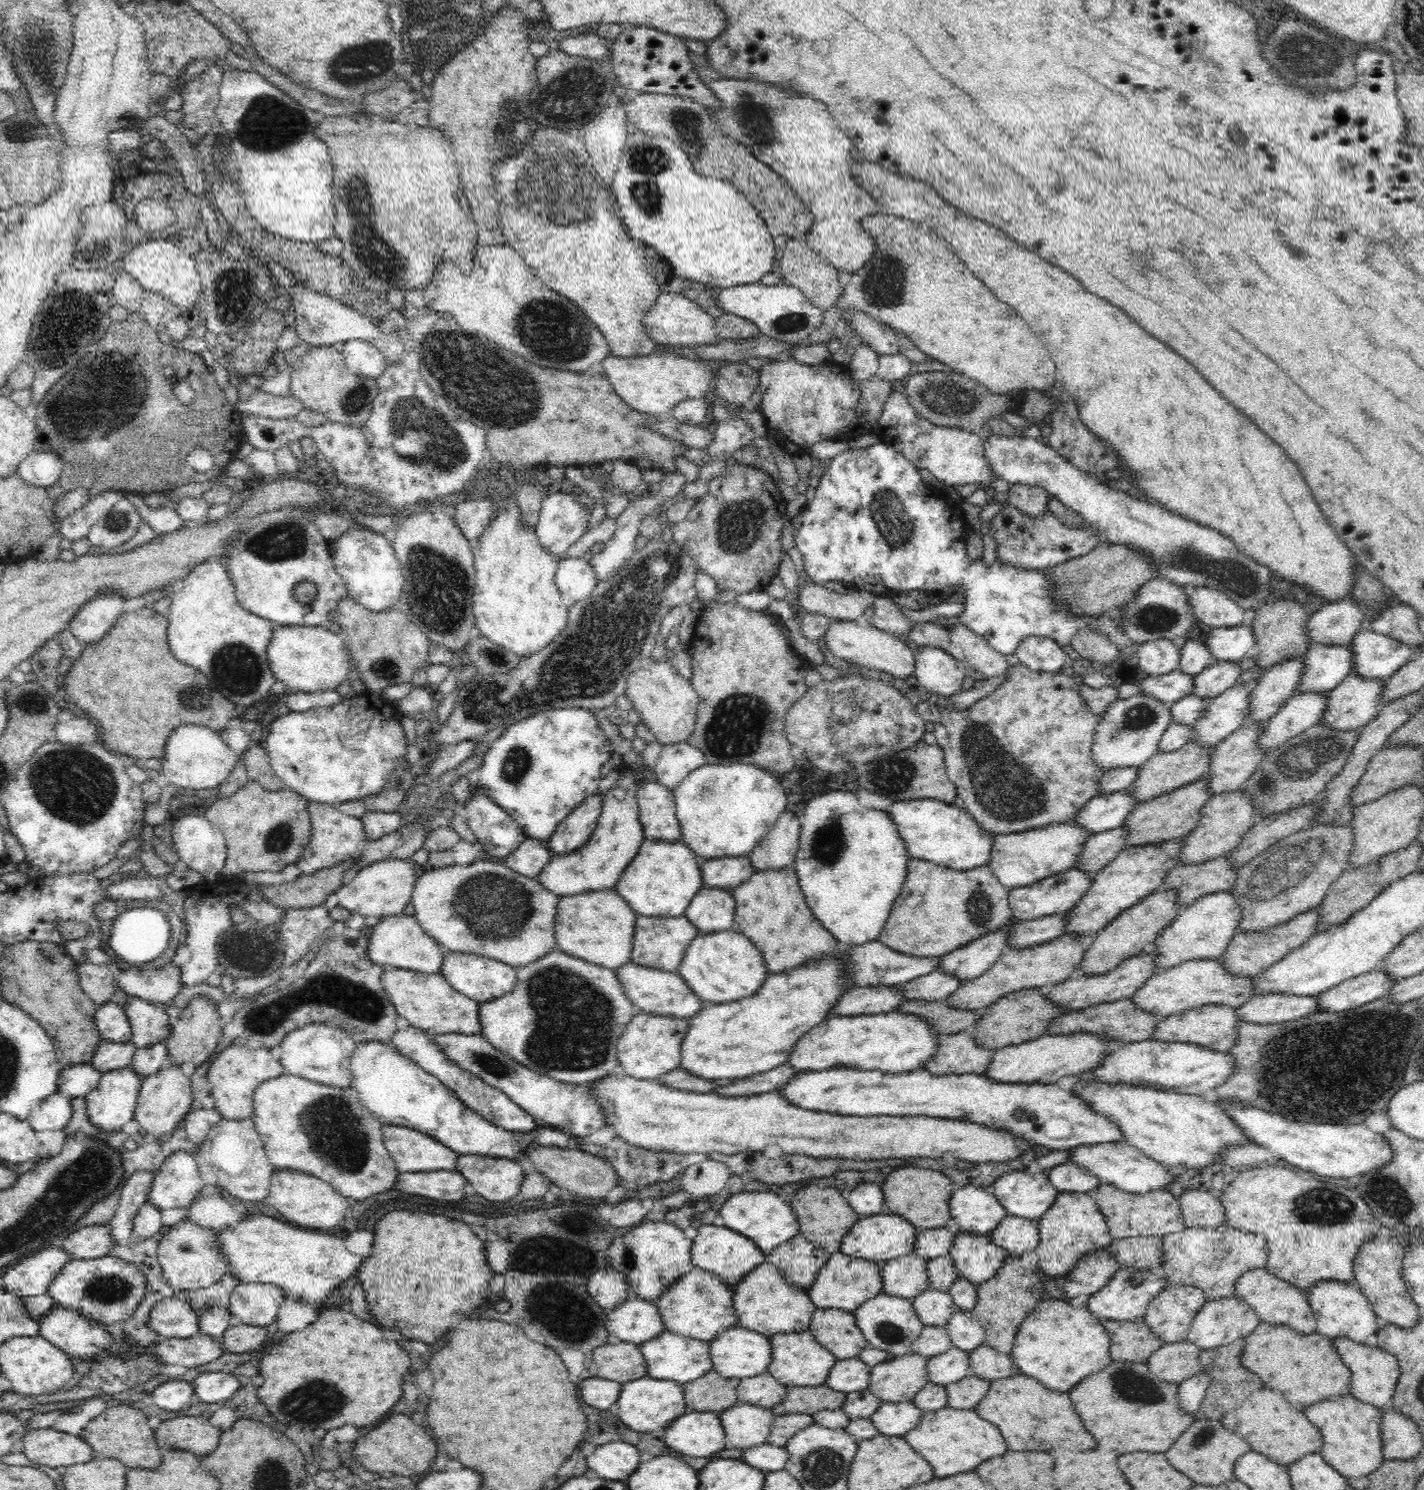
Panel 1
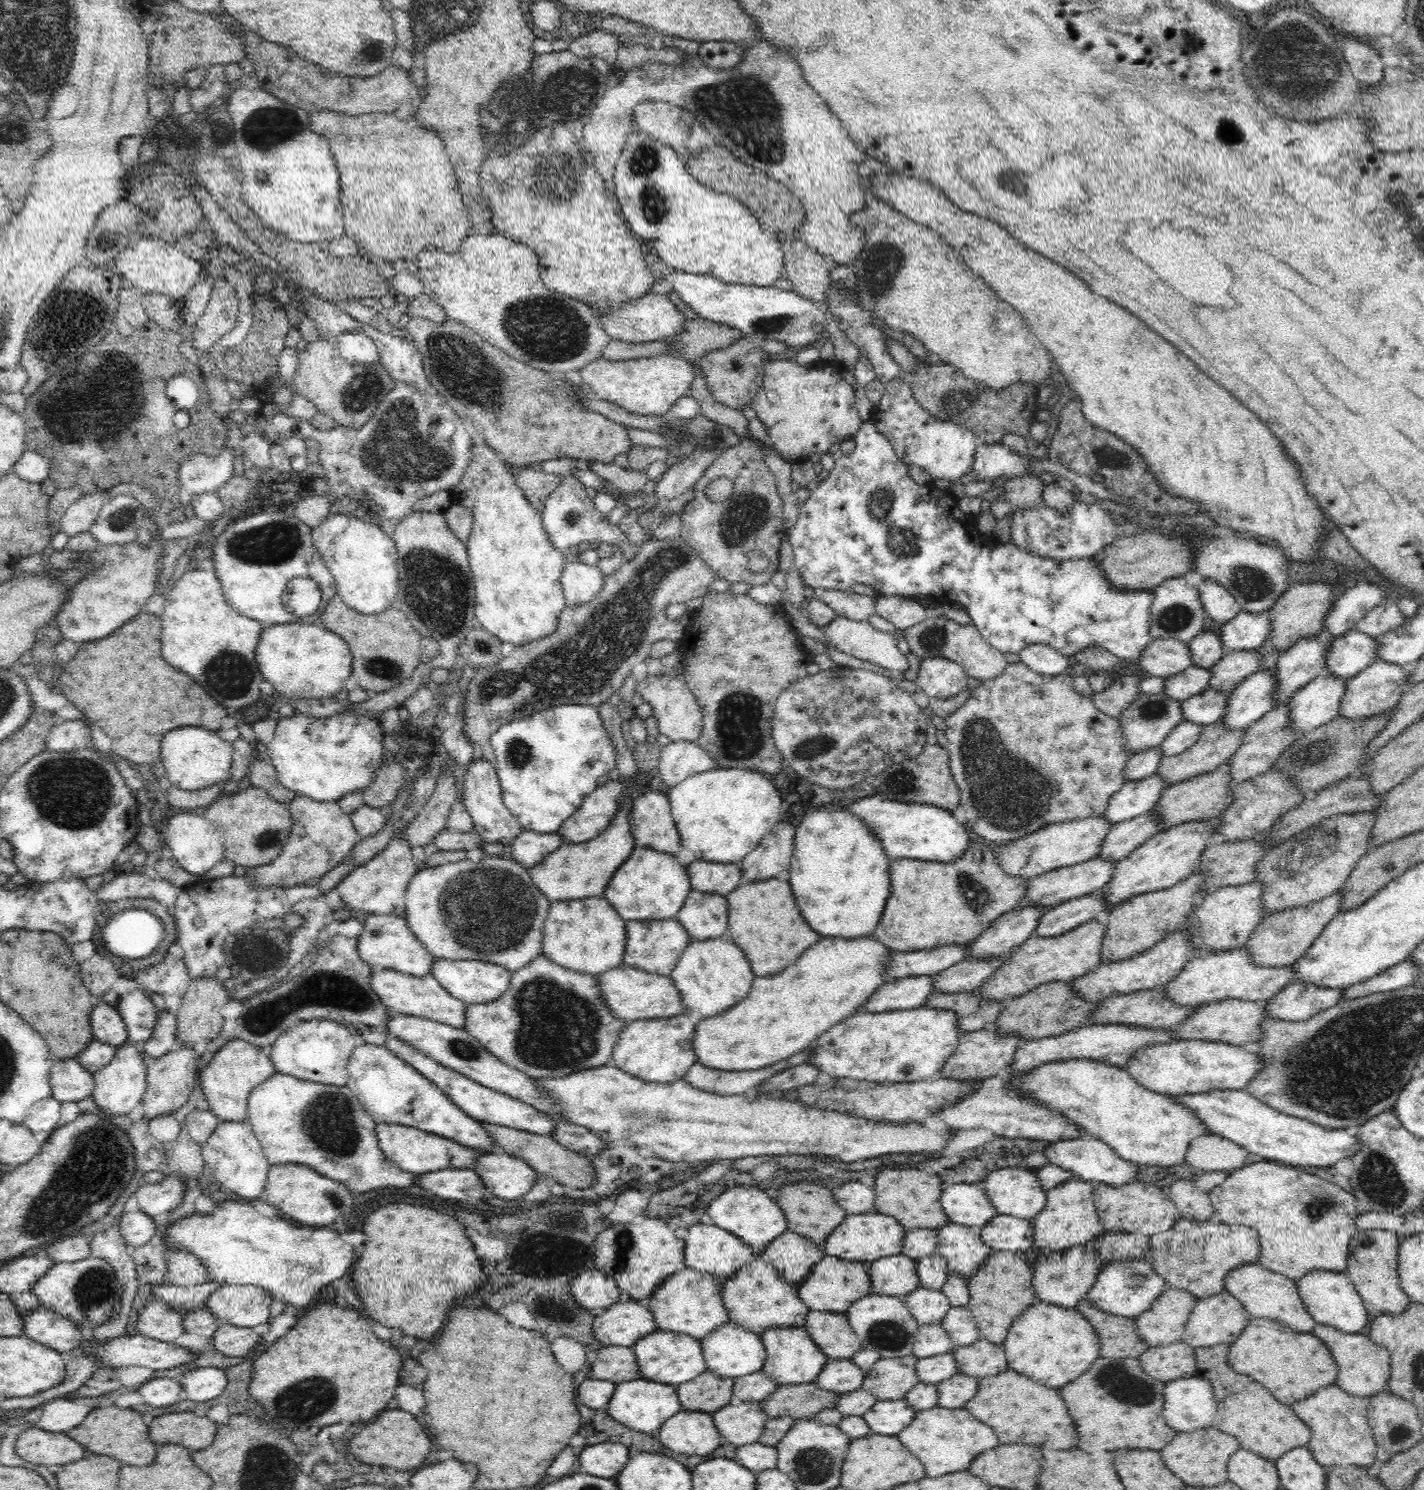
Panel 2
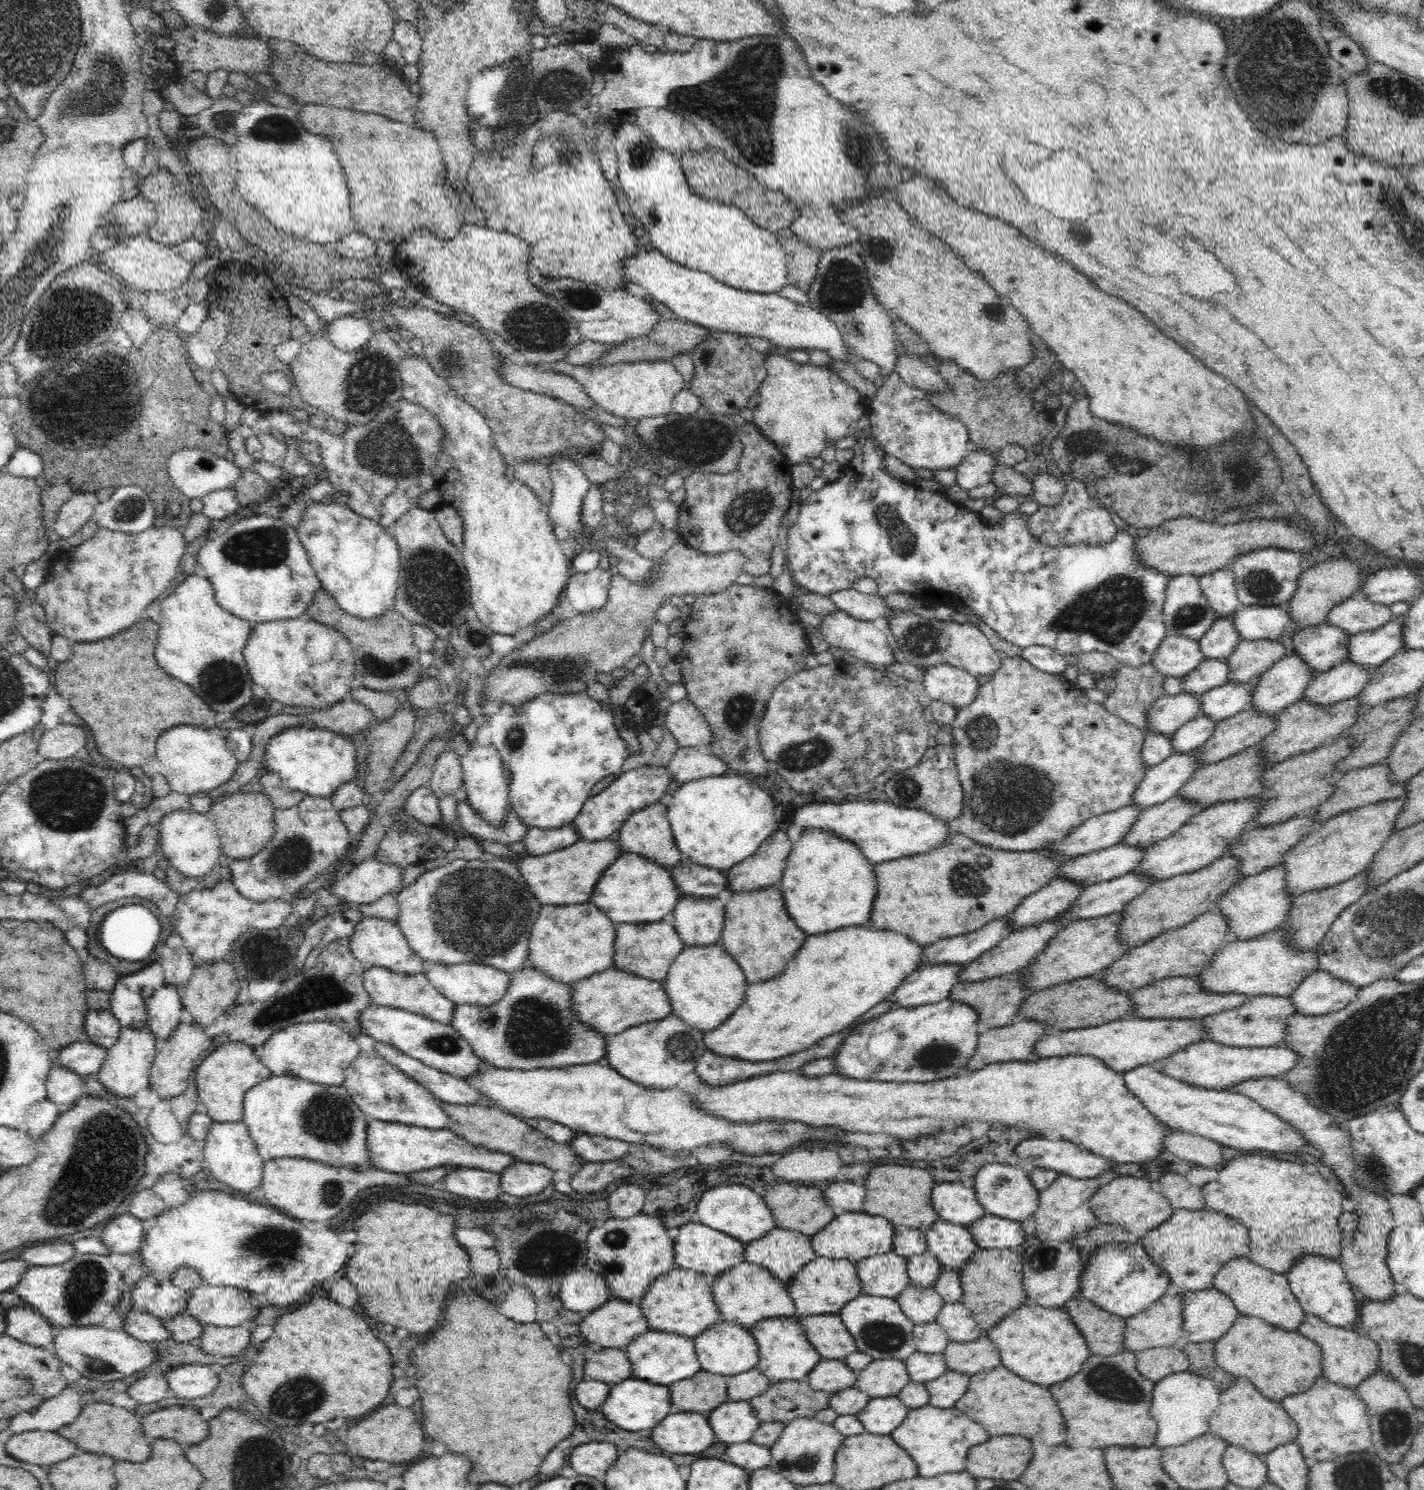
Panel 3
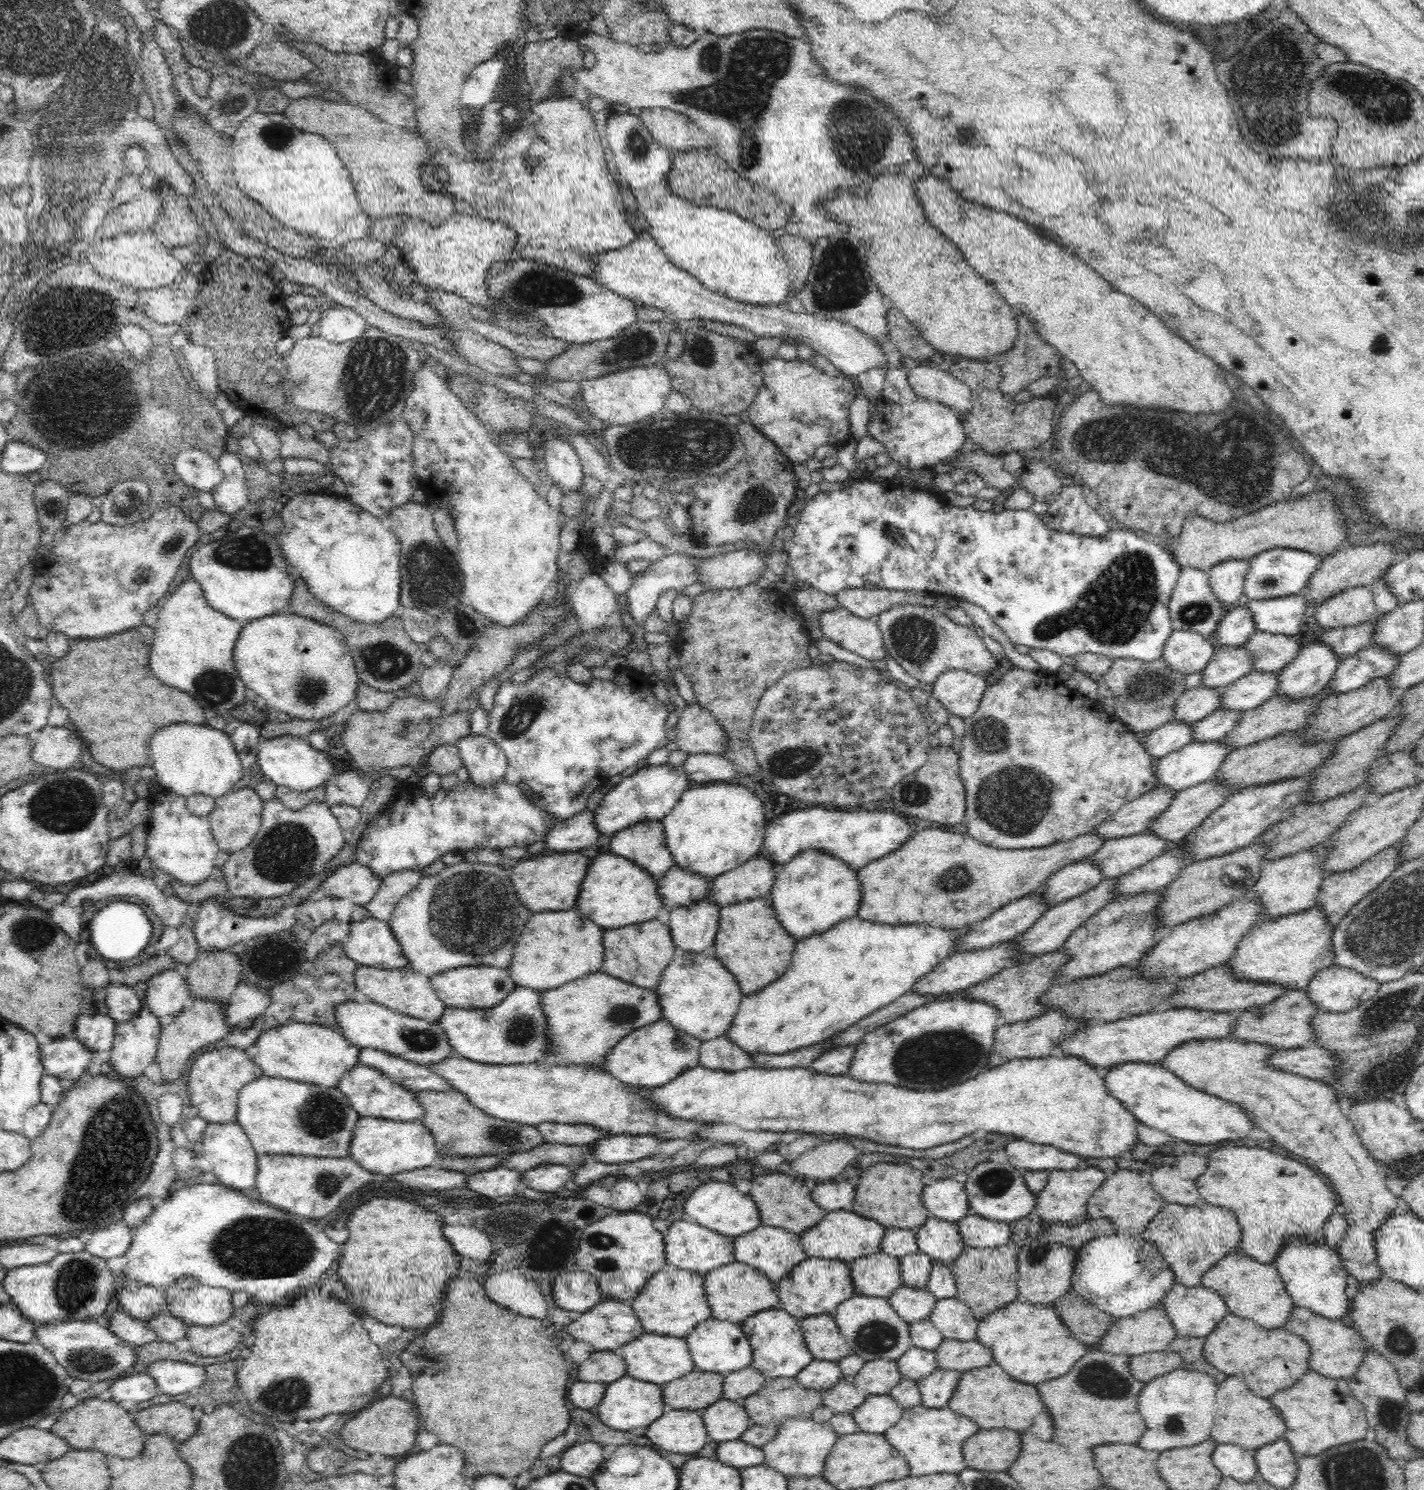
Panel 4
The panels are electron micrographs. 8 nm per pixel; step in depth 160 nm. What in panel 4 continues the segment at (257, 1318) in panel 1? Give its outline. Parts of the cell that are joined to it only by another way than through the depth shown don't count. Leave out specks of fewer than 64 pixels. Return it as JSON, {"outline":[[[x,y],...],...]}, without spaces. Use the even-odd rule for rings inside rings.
{"outline":[[[196,1284],[183,1289],[168,1287],[168,1311],[190,1325],[211,1327],[226,1322],[232,1316],[232,1291],[226,1288]]]}

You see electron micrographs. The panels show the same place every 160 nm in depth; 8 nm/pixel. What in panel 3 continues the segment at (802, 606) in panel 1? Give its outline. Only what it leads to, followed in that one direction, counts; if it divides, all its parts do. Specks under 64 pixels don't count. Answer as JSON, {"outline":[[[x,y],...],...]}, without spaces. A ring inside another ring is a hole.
{"outline":[[[852,588],[831,592],[829,597],[835,602],[839,610],[843,610],[858,620],[873,621],[878,616],[884,617],[888,613],[888,606],[884,596],[880,593],[866,594]]]}

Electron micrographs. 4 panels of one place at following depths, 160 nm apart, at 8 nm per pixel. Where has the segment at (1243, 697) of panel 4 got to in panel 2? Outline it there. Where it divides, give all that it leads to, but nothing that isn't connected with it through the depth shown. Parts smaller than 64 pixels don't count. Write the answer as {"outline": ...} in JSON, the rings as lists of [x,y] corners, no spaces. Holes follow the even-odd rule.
{"outline":[[[1208,687],[1201,694],[1182,701],[1184,720],[1206,726],[1220,721],[1226,714],[1229,704],[1228,693],[1222,693],[1212,687]]]}

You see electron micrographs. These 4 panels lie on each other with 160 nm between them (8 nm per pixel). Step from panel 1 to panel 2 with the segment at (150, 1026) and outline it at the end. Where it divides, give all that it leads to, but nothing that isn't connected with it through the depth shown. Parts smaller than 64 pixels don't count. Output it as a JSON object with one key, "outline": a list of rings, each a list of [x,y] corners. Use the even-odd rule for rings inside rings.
{"outline":[[[136,988],[120,995],[116,1005],[126,1023],[128,1040],[143,1045],[152,1036],[158,1016],[150,997]]]}

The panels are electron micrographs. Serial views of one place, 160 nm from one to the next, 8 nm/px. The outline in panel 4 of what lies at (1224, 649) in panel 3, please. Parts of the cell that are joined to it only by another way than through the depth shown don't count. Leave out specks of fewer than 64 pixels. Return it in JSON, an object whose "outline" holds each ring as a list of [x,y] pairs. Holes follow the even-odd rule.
{"outline":[[[1242,601],[1235,608],[1230,607],[1228,614],[1219,620],[1211,640],[1215,648],[1244,646],[1256,632],[1252,611]]]}

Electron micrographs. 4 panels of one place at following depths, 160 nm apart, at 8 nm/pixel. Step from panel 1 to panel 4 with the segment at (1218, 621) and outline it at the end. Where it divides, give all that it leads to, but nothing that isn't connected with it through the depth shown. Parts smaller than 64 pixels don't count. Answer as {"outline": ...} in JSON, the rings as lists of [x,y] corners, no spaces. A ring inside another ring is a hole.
{"outline":[[[1230,559],[1208,571],[1210,587],[1224,607],[1244,601],[1244,582],[1250,570],[1250,560]]]}

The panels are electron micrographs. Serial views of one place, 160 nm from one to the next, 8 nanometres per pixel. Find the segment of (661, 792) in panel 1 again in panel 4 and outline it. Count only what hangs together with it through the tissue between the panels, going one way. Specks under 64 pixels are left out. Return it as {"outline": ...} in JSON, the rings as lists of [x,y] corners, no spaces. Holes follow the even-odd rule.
{"outline":[[[646,820],[615,832],[609,842],[610,852],[631,860],[654,877],[661,877],[675,864],[669,851],[665,826],[660,820]]]}

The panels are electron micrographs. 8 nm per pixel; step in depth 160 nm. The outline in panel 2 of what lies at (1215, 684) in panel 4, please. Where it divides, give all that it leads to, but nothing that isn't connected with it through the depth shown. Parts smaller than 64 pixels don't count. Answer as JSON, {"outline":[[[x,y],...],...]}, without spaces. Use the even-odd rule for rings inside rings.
{"outline":[[[1191,665],[1187,670],[1166,679],[1164,694],[1171,700],[1186,701],[1207,690],[1211,677],[1210,669]]]}

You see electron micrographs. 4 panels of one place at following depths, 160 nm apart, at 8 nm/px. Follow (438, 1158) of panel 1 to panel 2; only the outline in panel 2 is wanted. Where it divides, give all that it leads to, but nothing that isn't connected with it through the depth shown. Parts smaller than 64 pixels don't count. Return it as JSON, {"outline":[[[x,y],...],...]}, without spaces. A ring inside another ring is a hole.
{"outline":[[[378,1123],[376,1126],[378,1147],[398,1168],[406,1172],[422,1175],[444,1169],[474,1169],[476,1160],[487,1154],[480,1149],[457,1144],[454,1140],[437,1134],[421,1131],[402,1124]]]}

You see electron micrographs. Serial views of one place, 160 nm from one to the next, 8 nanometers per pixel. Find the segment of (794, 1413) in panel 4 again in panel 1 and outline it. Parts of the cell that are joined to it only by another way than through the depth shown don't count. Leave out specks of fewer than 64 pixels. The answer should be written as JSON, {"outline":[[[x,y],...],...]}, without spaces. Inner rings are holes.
{"outline":[[[825,1384],[815,1387],[791,1387],[780,1404],[770,1410],[773,1415],[800,1413],[813,1415],[819,1410],[841,1408],[846,1400],[846,1393],[837,1392]]]}

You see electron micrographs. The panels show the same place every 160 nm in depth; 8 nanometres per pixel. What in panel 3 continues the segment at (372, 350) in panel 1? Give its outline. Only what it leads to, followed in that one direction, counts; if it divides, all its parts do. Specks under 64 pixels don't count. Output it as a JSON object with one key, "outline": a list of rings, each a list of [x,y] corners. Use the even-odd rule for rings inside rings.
{"outline":[[[347,314],[331,321],[325,327],[324,334],[336,348],[350,352],[363,347],[373,335],[373,331],[364,314]]]}

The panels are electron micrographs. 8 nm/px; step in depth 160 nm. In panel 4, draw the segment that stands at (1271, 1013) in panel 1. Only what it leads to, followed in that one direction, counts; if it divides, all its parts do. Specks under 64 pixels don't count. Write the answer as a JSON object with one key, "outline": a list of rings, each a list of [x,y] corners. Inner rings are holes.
{"outline":[[[1332,965],[1315,974],[1305,990],[1319,1012],[1348,1012],[1376,996],[1380,986],[1352,969]]]}

